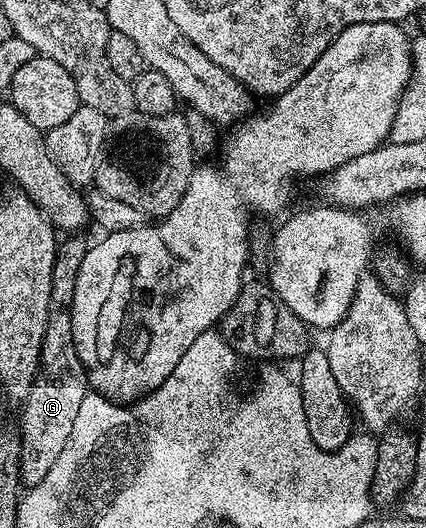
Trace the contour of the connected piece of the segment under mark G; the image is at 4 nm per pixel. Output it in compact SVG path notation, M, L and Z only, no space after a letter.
M67 236L58 243L57 257L53 264L51 291L49 292L49 316L45 328L45 340L39 358L39 371L31 385L31 391L21 404L23 422L27 425L27 434L23 438L23 447L19 457L19 477L24 487L30 488L41 484L49 468L59 459L73 432L73 423L77 420L77 411L81 400L89 392L87 369L77 356L77 344L73 340L73 292L77 288L77 274L81 260L89 245L83 236Z

